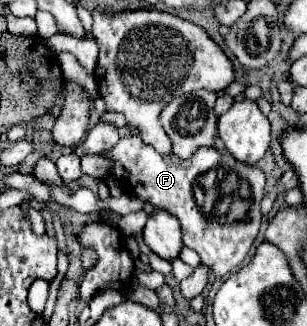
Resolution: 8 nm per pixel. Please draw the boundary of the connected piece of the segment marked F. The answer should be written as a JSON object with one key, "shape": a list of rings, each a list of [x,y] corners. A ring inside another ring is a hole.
{"shape":[[[139,136],[121,138],[119,144],[105,156],[115,160],[119,170],[123,168],[123,176],[119,176],[119,180],[127,192],[149,200],[155,210],[167,210],[179,218],[183,228],[183,244],[199,254],[201,264],[211,270],[211,280],[223,280],[245,260],[261,226],[261,200],[265,196],[265,174],[257,166],[241,164],[233,156],[219,154],[215,148],[197,150],[193,160],[179,160],[175,154],[161,156],[153,150],[153,146],[143,144]],[[217,168],[235,172],[239,178],[239,184],[233,192],[235,218],[217,218],[201,208],[205,198],[199,178]]]}

